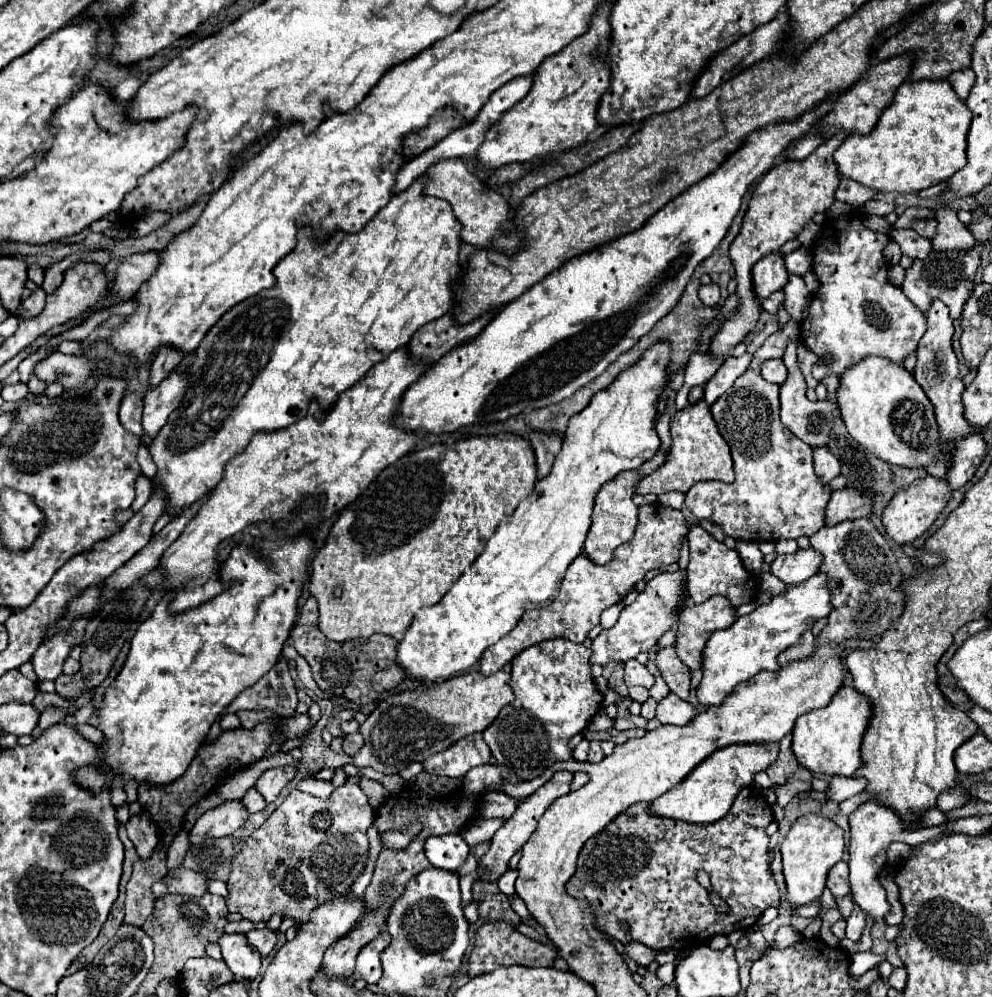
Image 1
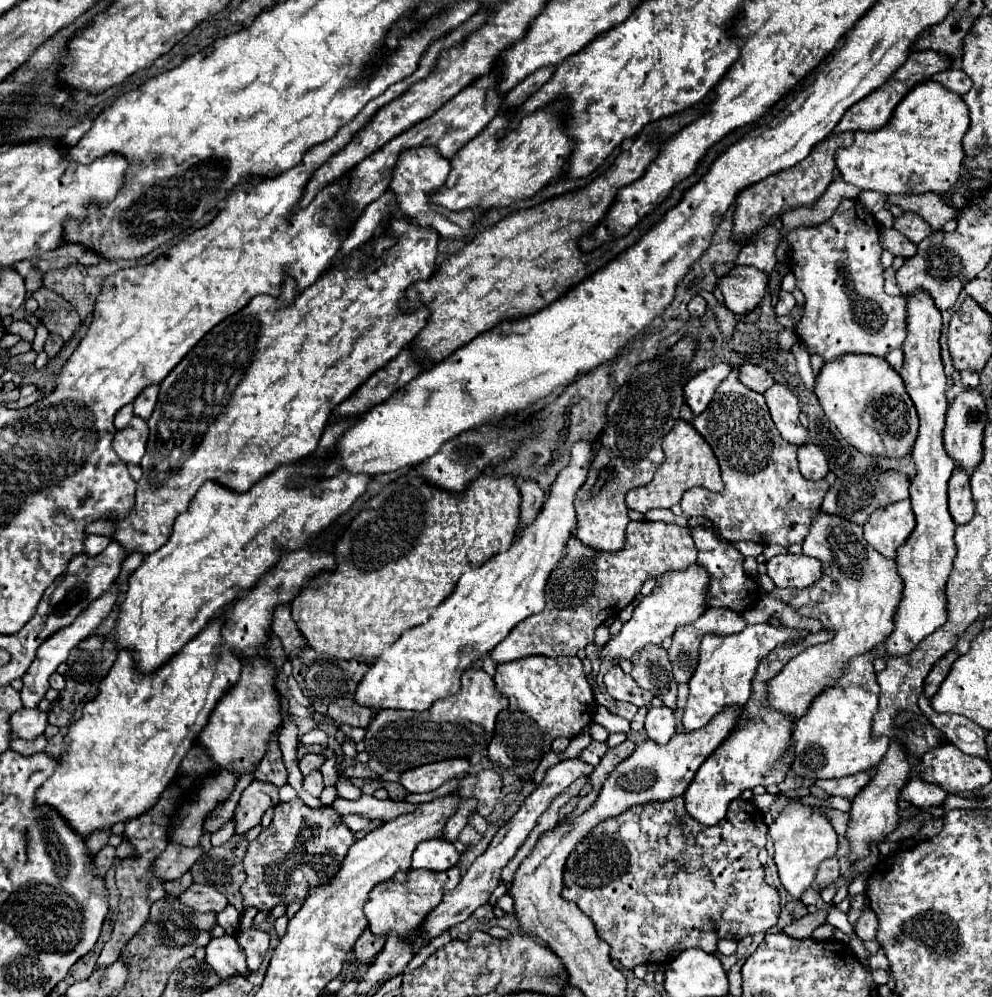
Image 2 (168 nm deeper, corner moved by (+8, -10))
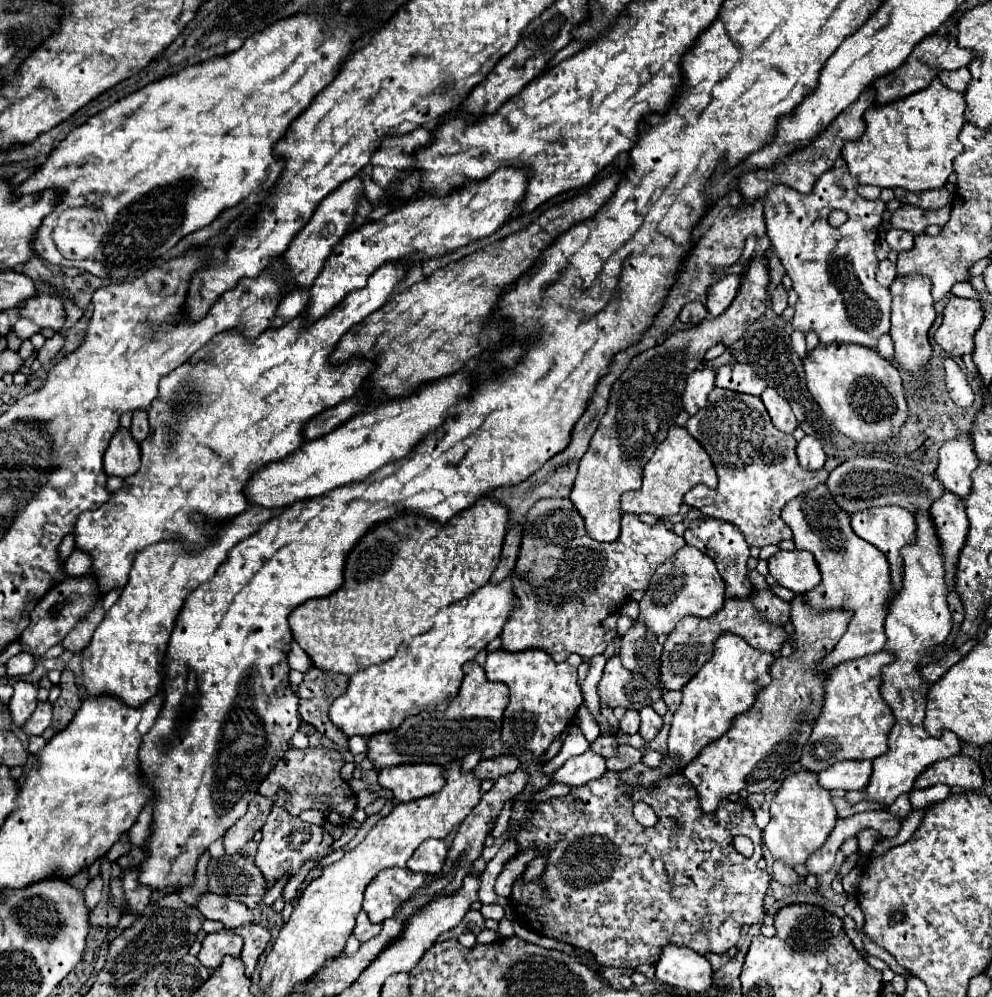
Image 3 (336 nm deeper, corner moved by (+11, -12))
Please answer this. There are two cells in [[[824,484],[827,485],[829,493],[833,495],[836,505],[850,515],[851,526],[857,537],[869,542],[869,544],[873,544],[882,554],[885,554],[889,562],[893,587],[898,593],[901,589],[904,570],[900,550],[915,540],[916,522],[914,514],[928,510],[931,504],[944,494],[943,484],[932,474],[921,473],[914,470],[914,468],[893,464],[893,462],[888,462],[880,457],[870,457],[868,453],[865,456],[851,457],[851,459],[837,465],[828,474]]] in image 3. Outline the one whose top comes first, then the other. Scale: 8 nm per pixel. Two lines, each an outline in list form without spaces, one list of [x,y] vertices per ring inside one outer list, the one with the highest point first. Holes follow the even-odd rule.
[[[868,453],[865,456],[851,457],[837,465],[828,474],[824,484],[833,495],[836,505],[849,515],[887,505],[901,506],[904,510],[910,510],[912,514],[916,514],[916,512],[928,510],[931,504],[944,494],[943,484],[936,476],[921,473],[900,464],[893,464],[880,457],[870,457]]]
[[[887,505],[856,512],[850,515],[850,519],[853,532],[857,534],[857,537],[869,542],[869,544],[873,544],[887,557],[893,587],[898,593],[901,589],[904,570],[900,550],[915,540],[916,522],[914,514],[910,510],[904,510],[901,506]]]

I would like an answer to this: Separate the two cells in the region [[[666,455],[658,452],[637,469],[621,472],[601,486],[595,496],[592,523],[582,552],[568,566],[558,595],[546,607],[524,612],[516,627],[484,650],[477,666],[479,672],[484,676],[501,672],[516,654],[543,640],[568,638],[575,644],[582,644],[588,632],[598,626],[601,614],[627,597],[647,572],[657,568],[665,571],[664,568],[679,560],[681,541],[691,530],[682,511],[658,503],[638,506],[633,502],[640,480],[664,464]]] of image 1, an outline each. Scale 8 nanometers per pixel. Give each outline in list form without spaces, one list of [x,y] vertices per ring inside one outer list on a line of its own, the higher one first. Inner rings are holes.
[[[658,452],[637,469],[621,472],[614,480],[601,486],[600,491],[595,496],[591,516],[592,523],[590,529],[588,529],[588,534],[586,535],[581,552],[592,563],[596,565],[606,564],[612,560],[613,553],[619,546],[627,544],[634,538],[636,525],[638,525],[637,516],[639,506],[633,502],[633,495],[640,480],[649,476],[661,464],[664,464],[666,455],[667,453]]]
[[[658,503],[639,506],[634,538],[619,546],[614,551],[612,560],[603,565],[592,563],[587,556],[580,553],[580,556],[568,566],[556,598],[553,598],[546,607],[524,612],[516,627],[496,644],[484,650],[477,666],[478,671],[484,676],[501,672],[505,664],[510,663],[516,654],[543,640],[568,638],[575,644],[582,644],[588,632],[598,626],[601,614],[627,597],[647,572],[657,568],[665,571],[664,568],[679,560],[681,541],[691,530],[682,514],[681,510],[666,508]]]

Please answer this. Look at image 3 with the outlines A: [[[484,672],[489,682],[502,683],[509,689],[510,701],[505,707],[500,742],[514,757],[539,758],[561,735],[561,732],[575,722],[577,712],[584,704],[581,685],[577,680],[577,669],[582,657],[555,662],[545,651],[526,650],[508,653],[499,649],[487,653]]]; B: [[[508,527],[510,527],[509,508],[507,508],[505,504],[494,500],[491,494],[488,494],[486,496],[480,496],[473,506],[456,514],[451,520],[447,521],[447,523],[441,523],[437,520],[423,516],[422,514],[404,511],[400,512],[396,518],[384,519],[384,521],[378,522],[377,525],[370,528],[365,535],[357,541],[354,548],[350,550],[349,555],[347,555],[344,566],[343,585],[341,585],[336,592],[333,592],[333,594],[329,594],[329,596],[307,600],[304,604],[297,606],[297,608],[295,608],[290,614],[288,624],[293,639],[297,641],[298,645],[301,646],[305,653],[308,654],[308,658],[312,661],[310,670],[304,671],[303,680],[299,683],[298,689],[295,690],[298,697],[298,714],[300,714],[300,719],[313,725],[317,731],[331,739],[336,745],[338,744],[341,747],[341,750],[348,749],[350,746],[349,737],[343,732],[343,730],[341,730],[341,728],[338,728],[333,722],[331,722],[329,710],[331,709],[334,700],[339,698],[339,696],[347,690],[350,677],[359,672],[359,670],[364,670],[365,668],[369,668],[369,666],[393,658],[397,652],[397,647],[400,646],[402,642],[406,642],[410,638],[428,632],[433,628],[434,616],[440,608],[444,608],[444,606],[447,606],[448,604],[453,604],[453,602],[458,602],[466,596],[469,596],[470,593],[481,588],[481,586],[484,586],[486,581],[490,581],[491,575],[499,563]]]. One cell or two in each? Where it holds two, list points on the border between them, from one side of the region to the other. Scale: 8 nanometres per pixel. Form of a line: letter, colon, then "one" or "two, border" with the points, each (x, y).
A: one
B: two, border (312, 665), (314, 664), (322, 669), (350, 676)

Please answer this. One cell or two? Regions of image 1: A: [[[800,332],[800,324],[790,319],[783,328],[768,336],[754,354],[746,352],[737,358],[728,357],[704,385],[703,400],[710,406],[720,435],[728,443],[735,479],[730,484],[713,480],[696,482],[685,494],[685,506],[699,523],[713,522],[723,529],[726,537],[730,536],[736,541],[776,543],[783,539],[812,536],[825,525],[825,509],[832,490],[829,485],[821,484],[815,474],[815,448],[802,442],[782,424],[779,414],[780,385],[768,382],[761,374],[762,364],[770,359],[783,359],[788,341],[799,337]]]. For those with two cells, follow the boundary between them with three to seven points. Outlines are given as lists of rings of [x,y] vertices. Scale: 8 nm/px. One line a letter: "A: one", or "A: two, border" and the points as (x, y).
A: two, border (753, 354), (747, 368), (731, 387), (710, 406)

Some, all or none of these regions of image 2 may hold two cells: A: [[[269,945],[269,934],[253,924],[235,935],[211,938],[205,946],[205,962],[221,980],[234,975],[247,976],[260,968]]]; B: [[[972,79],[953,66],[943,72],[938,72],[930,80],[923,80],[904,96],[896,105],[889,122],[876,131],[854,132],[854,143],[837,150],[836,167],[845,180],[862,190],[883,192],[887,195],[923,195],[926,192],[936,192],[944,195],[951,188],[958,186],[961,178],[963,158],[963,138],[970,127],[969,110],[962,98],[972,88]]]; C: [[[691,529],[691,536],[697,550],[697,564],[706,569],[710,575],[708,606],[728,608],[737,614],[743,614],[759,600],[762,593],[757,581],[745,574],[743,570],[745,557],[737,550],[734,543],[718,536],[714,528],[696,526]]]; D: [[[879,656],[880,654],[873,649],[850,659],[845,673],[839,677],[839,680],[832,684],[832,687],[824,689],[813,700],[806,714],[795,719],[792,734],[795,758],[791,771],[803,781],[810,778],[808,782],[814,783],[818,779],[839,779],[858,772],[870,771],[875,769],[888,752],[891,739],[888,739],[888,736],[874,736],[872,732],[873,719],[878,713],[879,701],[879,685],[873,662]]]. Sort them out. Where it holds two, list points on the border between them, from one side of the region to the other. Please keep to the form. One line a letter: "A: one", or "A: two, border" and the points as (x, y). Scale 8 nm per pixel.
A: two, border (235, 935), (234, 937), (243, 951), (249, 971)
B: two, border (932, 79), (939, 81), (948, 89), (961, 95)
C: one
D: one

